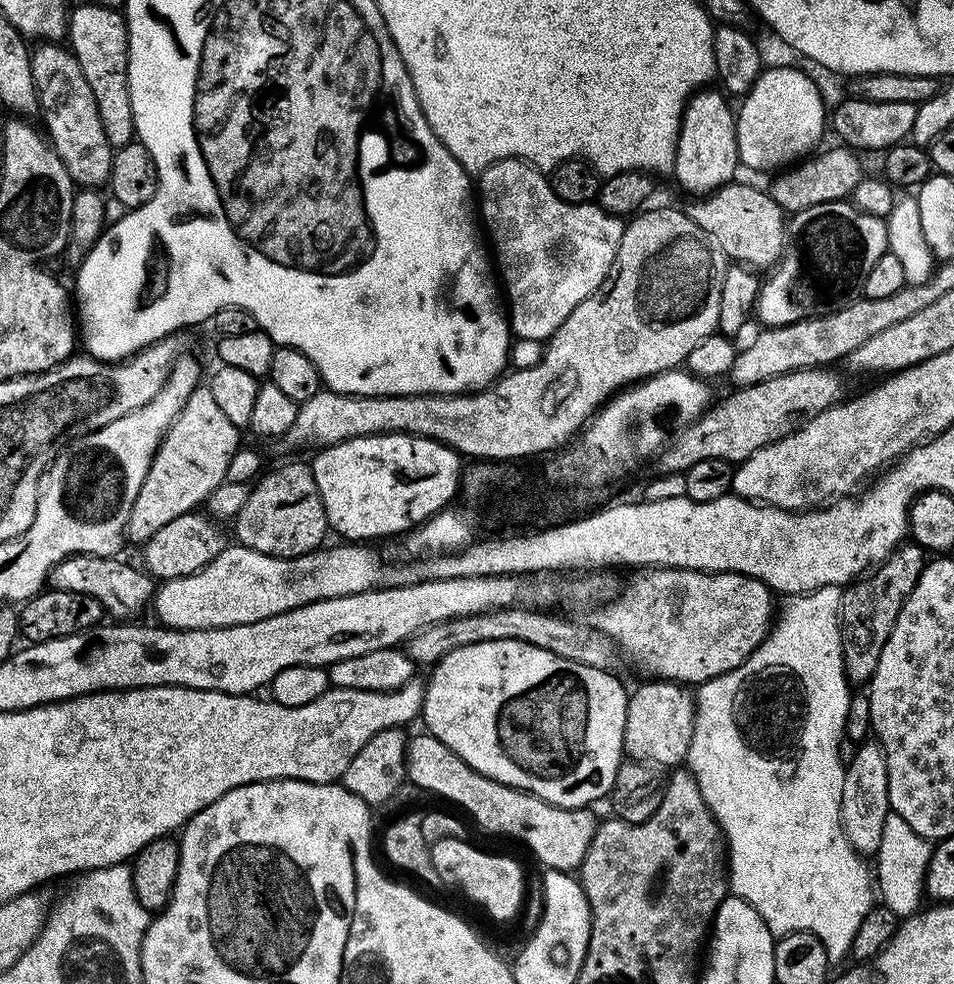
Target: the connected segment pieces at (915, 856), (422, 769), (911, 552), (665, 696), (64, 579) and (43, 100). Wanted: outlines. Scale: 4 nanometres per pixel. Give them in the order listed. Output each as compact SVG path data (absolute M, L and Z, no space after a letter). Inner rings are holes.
M890 814L886 826L882 826L882 846L876 851L874 876L878 881L878 896L883 907L889 908L897 918L907 918L921 911L920 899L925 899L924 879L928 873L928 863L932 860L934 848L922 834L914 834L901 816Z
M427 734L413 735L409 739L404 771L407 779L411 783L413 780L422 791L433 792L434 795L465 808L486 831L521 840L548 870L571 873L579 869L598 827L598 819L596 820L591 807L559 808L531 792L494 782L478 774L478 770L466 766L466 762L462 762L454 750Z
M905 542L895 548L884 561L875 565L863 578L857 578L840 594L840 637L844 673L849 685L864 686L878 670L878 658L882 658L882 646L898 622L898 614L926 563L925 549L915 542ZM860 684L860 685L856 685Z
M649 679L641 688L632 688L626 710L626 730L624 731L624 750L633 760L649 760L661 764L665 770L675 769L688 759L690 738L694 730L696 702L693 693L685 685L673 684L670 680Z
M71 556L54 566L51 587L75 590L77 594L90 594L102 602L105 613L112 618L136 618L144 607L153 603L158 584L143 567L123 564L116 556Z
M56 42L39 43L31 53L31 73L39 94L40 112L44 116L44 130L49 143L66 166L73 185L80 188L103 187L112 169L114 149L106 138L98 102L87 85L76 56Z

